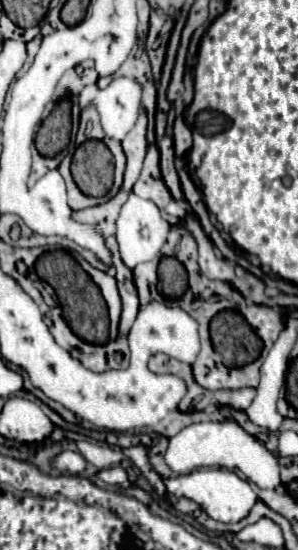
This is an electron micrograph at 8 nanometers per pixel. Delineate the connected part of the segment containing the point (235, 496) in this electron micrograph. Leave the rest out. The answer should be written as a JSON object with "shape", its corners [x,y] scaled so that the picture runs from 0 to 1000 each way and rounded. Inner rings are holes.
{"shape":[[[674,851],[674,855],[634,858],[634,862],[554,873],[554,884],[574,902],[654,909],[681,924],[681,931],[695,931],[715,945],[735,945],[755,953],[815,945],[836,935],[836,927],[849,924],[849,916],[862,913],[862,898],[842,891],[836,876],[815,873],[809,865],[795,865],[782,855]]]}

